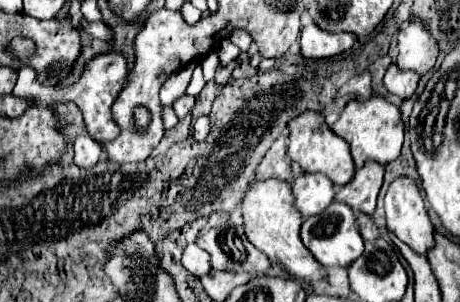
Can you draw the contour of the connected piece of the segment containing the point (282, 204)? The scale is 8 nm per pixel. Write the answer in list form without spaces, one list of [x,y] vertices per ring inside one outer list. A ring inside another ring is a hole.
[[[267,179],[263,183],[253,183],[243,197],[243,217],[245,217],[245,235],[247,239],[263,251],[271,263],[283,267],[291,277],[303,279],[307,283],[327,281],[325,267],[311,257],[311,253],[301,243],[299,227],[303,223],[299,211],[293,207],[291,185],[281,179]]]

